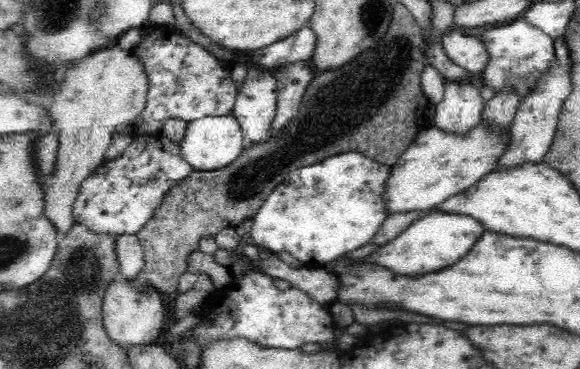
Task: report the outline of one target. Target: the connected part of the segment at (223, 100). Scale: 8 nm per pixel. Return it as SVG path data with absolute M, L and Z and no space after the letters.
M151 27L141 29L141 43L133 49L133 55L137 55L137 59L143 63L143 71L149 79L147 105L135 121L119 125L117 133L133 135L131 129L137 123L143 125L149 121L167 119L181 119L185 123L193 123L203 117L225 117L233 113L233 105L239 91L233 83L233 77L225 73L219 61L207 49L185 39L175 29L153 27L151 33L149 29Z

